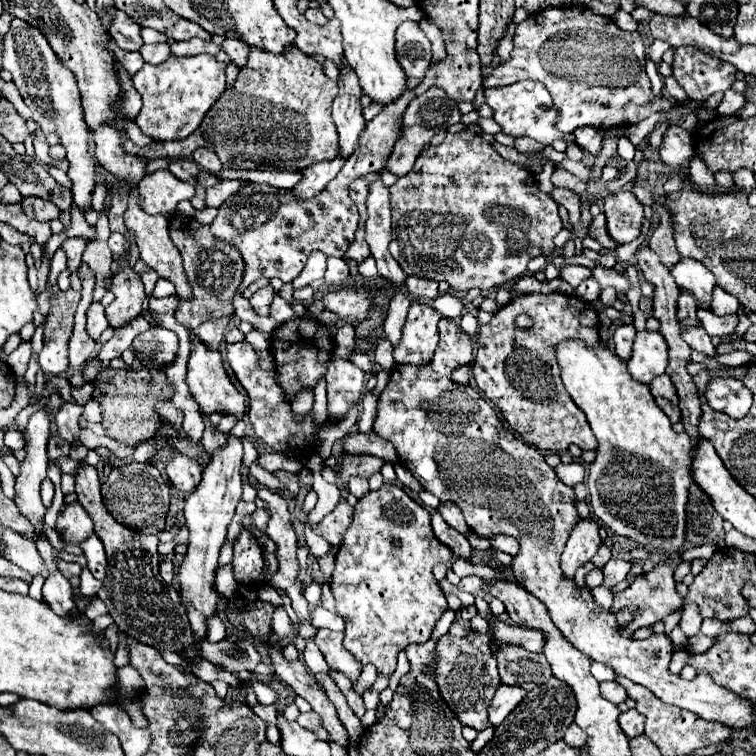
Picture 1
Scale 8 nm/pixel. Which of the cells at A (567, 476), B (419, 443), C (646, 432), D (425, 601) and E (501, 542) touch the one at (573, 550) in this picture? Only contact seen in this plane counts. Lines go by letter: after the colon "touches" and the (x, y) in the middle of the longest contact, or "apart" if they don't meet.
A: apart
B: touches (563, 550)
C: touches (597, 522)
D: apart
E: apart

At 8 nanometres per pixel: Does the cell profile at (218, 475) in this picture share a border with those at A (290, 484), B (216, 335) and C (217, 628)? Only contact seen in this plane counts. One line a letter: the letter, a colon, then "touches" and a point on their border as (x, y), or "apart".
A: apart
B: apart
C: touches (206, 623)

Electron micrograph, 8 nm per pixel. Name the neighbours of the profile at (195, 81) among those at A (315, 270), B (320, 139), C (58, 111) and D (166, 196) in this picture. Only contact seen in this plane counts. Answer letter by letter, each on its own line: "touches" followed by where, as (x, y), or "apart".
A: apart
B: touches (207, 111)
C: apart
D: apart

